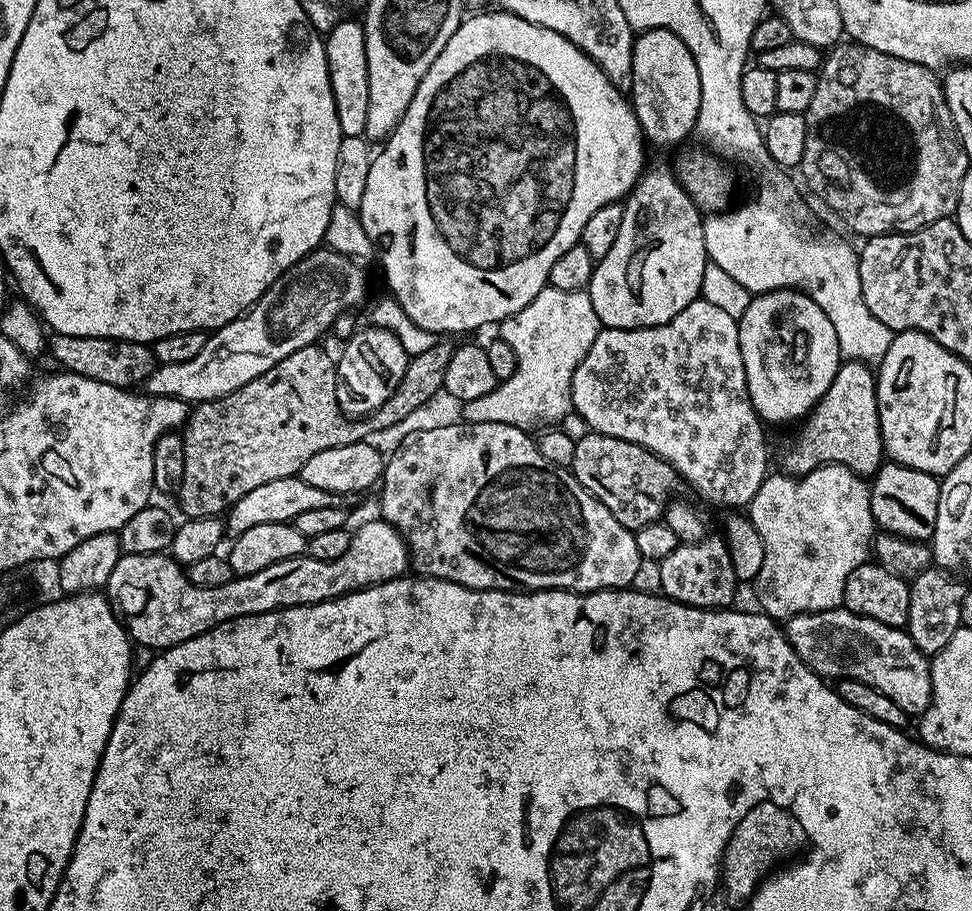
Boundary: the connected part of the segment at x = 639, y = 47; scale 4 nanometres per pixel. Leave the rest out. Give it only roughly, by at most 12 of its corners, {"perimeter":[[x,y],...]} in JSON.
{"perimeter":[[670,30],[632,41],[630,103],[645,141],[693,135],[694,54]]}

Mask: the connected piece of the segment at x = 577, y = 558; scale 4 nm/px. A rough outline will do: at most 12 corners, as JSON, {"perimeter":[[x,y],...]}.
{"perimeter":[[502,422],[406,431],[379,519],[474,590],[601,592],[642,559]]}

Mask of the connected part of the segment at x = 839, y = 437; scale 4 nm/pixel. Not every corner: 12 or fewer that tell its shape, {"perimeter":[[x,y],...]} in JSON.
{"perimeter":[[841,363],[785,450],[785,473],[821,464],[876,475],[886,453],[876,377]]}

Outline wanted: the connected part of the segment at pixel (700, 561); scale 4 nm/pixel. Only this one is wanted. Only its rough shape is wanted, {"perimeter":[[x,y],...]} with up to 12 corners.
{"perimeter":[[723,535],[679,544],[660,561],[660,592],[727,608],[738,581]]}

